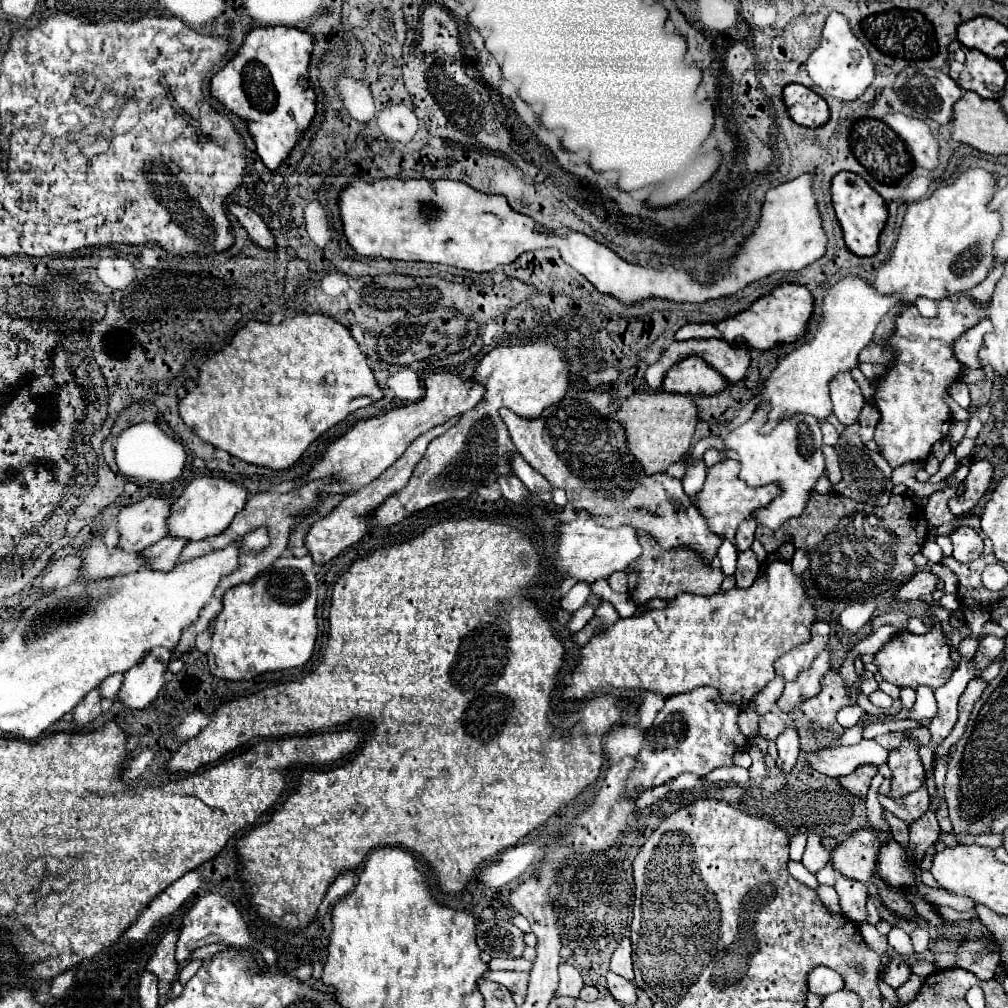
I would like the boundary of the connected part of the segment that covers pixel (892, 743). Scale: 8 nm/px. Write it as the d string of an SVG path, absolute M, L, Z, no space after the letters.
M893 732L888 735L877 736L875 740L878 742L878 744L890 752L892 749L898 748L900 746L902 738L902 732Z

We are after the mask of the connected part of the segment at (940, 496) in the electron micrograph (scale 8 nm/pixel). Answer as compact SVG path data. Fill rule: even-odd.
M960 482L956 486L948 486L944 490L938 490L930 496L930 502L924 508L924 514L926 514L926 520L930 526L940 526L940 524L952 522L956 518L948 508L948 500L964 494L964 488L966 488L966 482Z

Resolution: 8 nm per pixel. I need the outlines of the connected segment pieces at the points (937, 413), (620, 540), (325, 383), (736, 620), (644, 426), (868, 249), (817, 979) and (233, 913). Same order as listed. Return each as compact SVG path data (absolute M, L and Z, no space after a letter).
M966 292L942 298L936 318L922 318L914 304L900 306L900 314L894 318L894 332L886 342L896 348L894 362L888 364L874 394L874 402L882 414L876 424L874 442L892 468L926 460L932 444L948 436L952 416L944 396L948 396L948 386L956 382L962 372L962 364L954 358L952 348L966 330L984 318L988 318L986 304L976 302Z
M582 510L578 512L578 520L562 524L560 536L558 536L558 560L556 570L562 576L594 582L600 578L608 578L612 572L628 570L628 566L640 558L642 546L638 542L638 532L632 526L620 526L620 528L606 528L596 522L596 518Z
M298 314L294 318L284 318L280 324L270 324L270 322L260 322L260 320L250 320L244 328L240 328L234 338L230 340L228 348L222 348L218 352L212 352L206 356L206 360L198 366L198 378L196 378L196 384L192 390L186 392L186 396L180 400L178 404L178 410L180 410L180 416L184 420L184 424L194 432L198 434L204 442L216 446L216 448L222 448L226 450L230 456L234 458L240 458L248 464L258 464L258 466L266 466L266 468L272 468L272 470L286 470L288 466L292 466L306 450L308 446L320 438L328 428L332 428L334 424L342 422L348 414L352 414L354 410L358 408L364 408L376 400L382 398L382 390L378 388L376 380L374 380L374 374L368 366L368 360L366 360L366 354L358 348L358 344L354 342L354 338L350 336L348 328L340 322L336 322L334 318L330 316L324 316L324 314Z
M772 562L764 572L758 574L758 578L754 580L754 584L750 588L738 588L734 586L732 590L720 590L712 596L698 596L698 594L688 594L682 592L678 594L674 600L670 600L666 604L666 608L662 610L646 610L642 614L634 614L630 618L620 618L612 628L608 628L604 634L594 636L582 650L582 658L578 662L578 668L572 674L572 682L564 692L564 698L568 700L582 700L586 698L590 692L598 692L598 690L606 690L606 688L640 688L640 690L650 690L650 692L662 692L664 696L672 696L672 694L682 694L682 692L690 692L698 686L712 686L718 688L724 694L724 700L734 702L738 706L746 706L748 700L752 700L770 680L774 680L774 662L786 654L788 650L792 650L796 644L808 642L810 636L810 628L816 620L816 606L812 602L812 598L806 592L806 580L804 576L798 576L792 572L792 564L790 562Z
M640 392L622 402L620 410L612 414L626 428L628 448L634 458L640 460L648 474L666 472L666 468L688 454L690 442L698 424L698 408L692 394L668 394L668 392Z
M838 172L830 182L832 208L836 212L838 224L842 228L846 248L856 256L872 256L878 252L878 236L886 224L888 210L878 192L874 192L860 176L854 172Z
M816 966L808 974L808 990L816 996L828 996L828 994L834 994L842 988L844 988L842 976L826 966Z
M206 894L202 898L198 898L196 904L186 912L182 928L180 928L176 960L184 962L196 948L208 946L208 944L226 944L226 946L238 946L238 948L248 946L248 948L254 948L262 954L262 958L264 958L264 962L268 964L268 967L276 966L276 952L272 950L272 946L266 946L260 940L256 940L252 936L248 924L244 922L242 914L238 912L238 908L220 894Z

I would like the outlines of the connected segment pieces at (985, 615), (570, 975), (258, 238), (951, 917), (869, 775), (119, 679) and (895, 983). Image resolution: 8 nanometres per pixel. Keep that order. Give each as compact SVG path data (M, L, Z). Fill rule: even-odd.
M962 612L962 614L964 614L964 620L968 620L968 622L972 624L972 634L970 634L970 638L980 636L982 624L990 618L990 612Z
M568 962L560 964L558 970L560 970L560 984L558 984L556 994L558 996L574 996L576 998L578 992L582 990L582 986L584 986L584 980L582 980L580 972Z
M230 204L228 206L228 212L232 216L236 216L236 220L240 222L240 226L248 232L248 236L262 248L268 248L268 250L274 250L274 238L270 234L270 228L266 226L266 222L250 208L246 206L240 206L240 204Z
M936 906L936 910L939 912L942 918L949 922L958 920L971 920L976 915L975 910L961 913L946 906Z
M856 768L852 774L848 774L848 776L842 776L840 778L840 784L844 786L844 788L848 788L852 794L856 794L856 796L866 796L866 792L868 792L868 786L870 786L870 780L874 778L874 774L876 774L878 770L876 768Z
M112 674L112 676L108 676L108 680L104 680L104 684L100 684L102 698L114 698L118 694L122 682L124 682L124 674Z
M896 956L896 958L890 958L888 966L884 966L884 972L880 974L880 980L884 984L892 986L892 988L898 988L898 986L902 986L910 978L910 974L912 974L910 964L904 958Z

